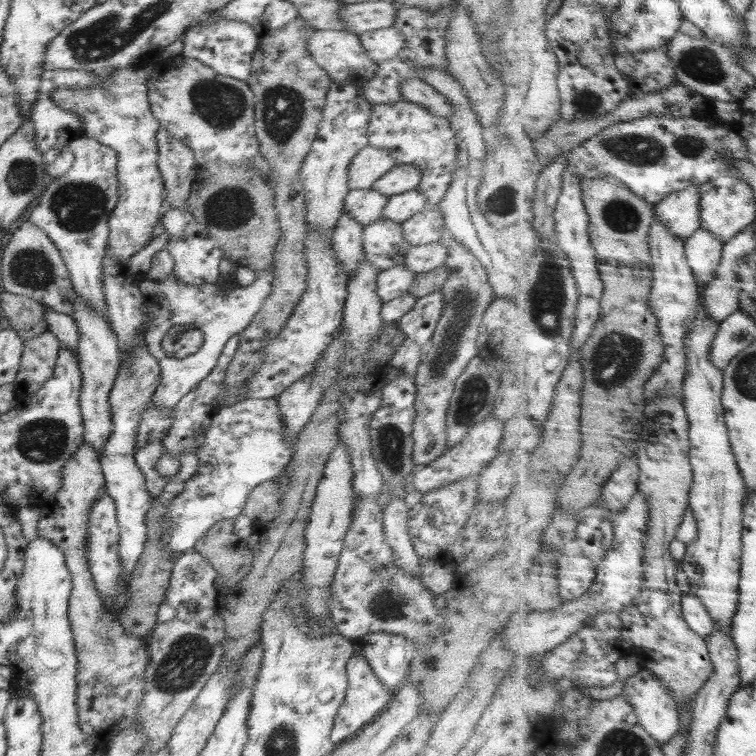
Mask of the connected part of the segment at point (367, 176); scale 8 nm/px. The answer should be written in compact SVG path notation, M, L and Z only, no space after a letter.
M368 144L358 151L349 164L348 187L351 190L371 189L373 182L396 164L397 160L387 150Z

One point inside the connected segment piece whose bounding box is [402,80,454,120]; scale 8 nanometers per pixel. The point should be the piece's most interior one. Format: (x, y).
(416, 91)

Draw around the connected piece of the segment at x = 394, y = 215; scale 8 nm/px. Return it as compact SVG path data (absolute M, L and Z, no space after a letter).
M408 190L403 194L388 197L388 202L382 210L381 218L387 218L394 222L403 223L413 214L429 208L426 195L420 190Z

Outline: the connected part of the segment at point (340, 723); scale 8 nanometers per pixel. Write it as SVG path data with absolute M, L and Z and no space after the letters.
M354 652L347 662L346 675L348 678L348 688L345 692L343 703L340 705L338 712L333 720L333 729L331 730L331 741L336 745L344 742L358 729L368 725L377 714L390 702L393 697L386 686L376 678L368 661L358 652Z

